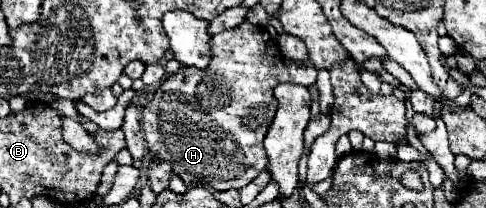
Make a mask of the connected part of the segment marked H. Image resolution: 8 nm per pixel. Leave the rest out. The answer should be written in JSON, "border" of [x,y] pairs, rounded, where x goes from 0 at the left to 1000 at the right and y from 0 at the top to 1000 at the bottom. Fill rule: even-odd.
{"border":[[[500,106],[479,144],[463,144],[434,183],[434,298],[422,337],[377,327],[360,356],[348,356],[335,404],[323,423],[315,481],[294,519],[294,635],[307,721],[307,760],[331,760],[352,779],[356,827],[389,894],[438,904],[451,923],[492,913],[508,894],[533,827],[549,817],[549,740],[541,721],[541,663],[562,587],[570,481],[562,462],[562,423],[578,394],[611,394],[611,356],[619,356],[615,308],[595,298],[570,240],[566,192],[558,192],[549,135],[521,125],[516,106]],[[591,337],[599,346],[599,385],[591,375]]]}

